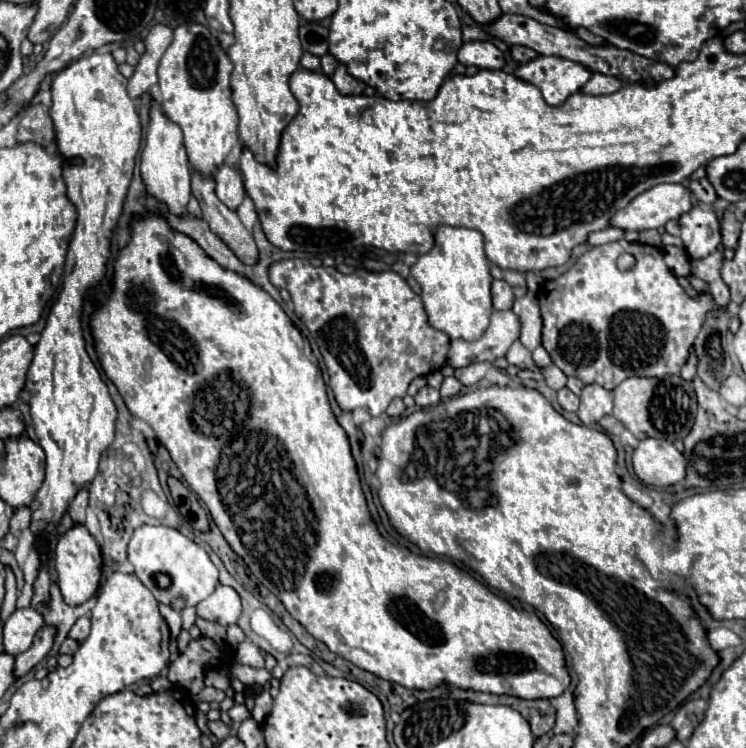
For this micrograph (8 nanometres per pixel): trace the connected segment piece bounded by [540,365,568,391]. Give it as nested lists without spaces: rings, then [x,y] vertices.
[[[550,365],[548,369],[544,369],[544,371],[540,371],[542,375],[544,375],[544,379],[546,379],[546,383],[548,383],[548,387],[550,389],[562,389],[564,385],[566,385],[566,375],[556,367],[556,365]]]

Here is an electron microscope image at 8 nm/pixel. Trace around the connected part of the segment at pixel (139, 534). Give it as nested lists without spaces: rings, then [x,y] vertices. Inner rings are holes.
[[[164,525],[138,527],[128,543],[128,561],[134,565],[134,573],[152,591],[152,595],[160,603],[170,605],[174,611],[182,611],[184,607],[198,605],[202,599],[212,595],[218,585],[218,569],[210,561],[208,553],[192,539],[188,539],[178,529],[172,527],[164,527]],[[156,573],[166,573],[170,577],[170,585],[166,589],[160,589],[156,585],[154,579]]]

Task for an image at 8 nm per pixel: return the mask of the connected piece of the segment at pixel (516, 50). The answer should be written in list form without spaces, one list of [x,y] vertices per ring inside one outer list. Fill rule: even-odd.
[[[514,45],[514,47],[510,47],[510,55],[512,55],[512,59],[518,61],[518,63],[528,63],[528,61],[532,61],[538,53],[536,53],[534,49],[530,49],[530,47]]]

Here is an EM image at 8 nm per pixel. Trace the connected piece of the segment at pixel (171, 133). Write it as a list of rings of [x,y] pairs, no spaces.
[[[152,103],[150,109],[150,125],[146,131],[146,145],[142,149],[140,157],[140,173],[146,191],[164,203],[172,215],[182,215],[186,211],[188,199],[190,199],[190,163],[186,157],[182,131],[176,123],[172,123],[160,109],[158,103]]]

